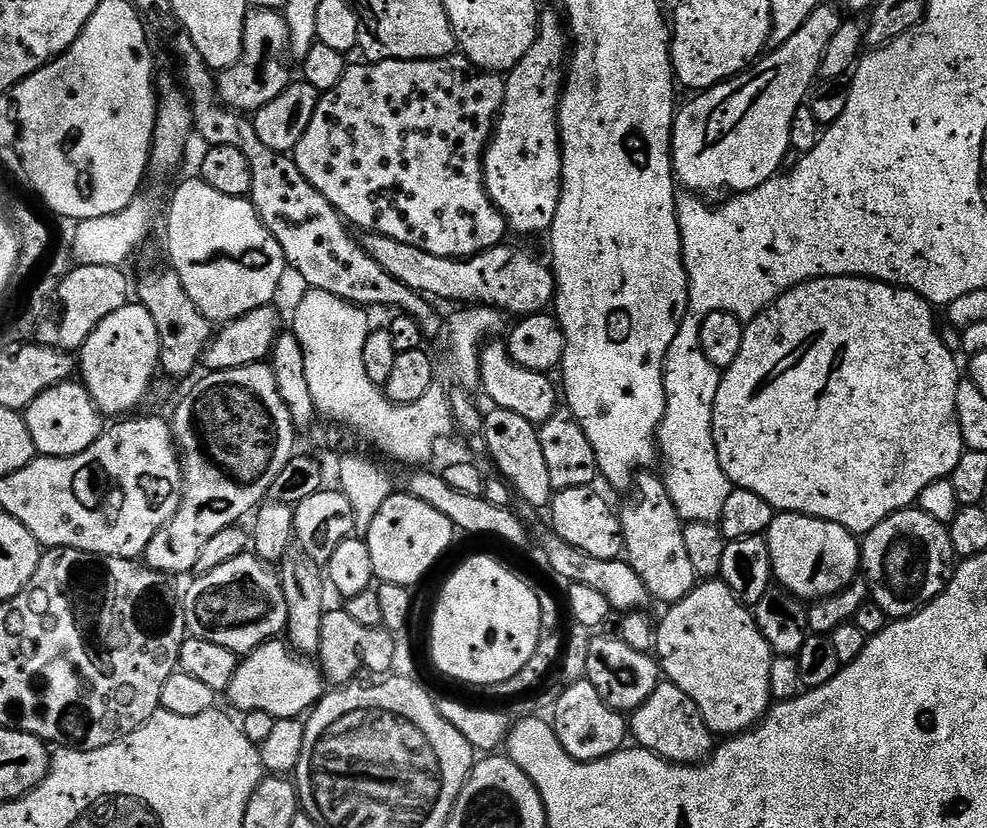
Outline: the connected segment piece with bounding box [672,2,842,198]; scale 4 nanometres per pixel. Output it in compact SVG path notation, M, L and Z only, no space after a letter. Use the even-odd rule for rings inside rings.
M825 2L818 10L814 10L814 14L810 14L810 18L806 18L798 34L782 42L782 46L761 55L755 64L739 76L693 95L696 97L677 111L672 121L672 171L681 189L701 198L749 192L771 180L785 167L784 159L790 155L791 149L791 123L817 83L826 46L830 46L841 22L842 16L831 8L831 3Z

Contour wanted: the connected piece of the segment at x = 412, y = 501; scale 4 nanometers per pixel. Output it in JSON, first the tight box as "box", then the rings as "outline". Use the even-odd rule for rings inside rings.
{"box":[367,494,452,586],"outline":[[[407,494],[386,498],[382,510],[378,510],[374,522],[370,522],[367,538],[375,579],[386,584],[413,586],[443,558],[444,551],[452,544],[452,535],[450,518],[438,514],[434,506],[426,506],[426,502]]]}

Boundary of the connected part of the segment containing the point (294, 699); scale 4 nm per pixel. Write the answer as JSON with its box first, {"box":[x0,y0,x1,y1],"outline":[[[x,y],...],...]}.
{"box":[226,638,326,721],"outline":[[[275,638],[259,645],[241,659],[234,674],[234,682],[230,682],[228,687],[226,699],[240,714],[263,710],[276,721],[295,720],[315,708],[325,691],[326,677],[323,671],[311,659],[297,658],[283,639]]]}

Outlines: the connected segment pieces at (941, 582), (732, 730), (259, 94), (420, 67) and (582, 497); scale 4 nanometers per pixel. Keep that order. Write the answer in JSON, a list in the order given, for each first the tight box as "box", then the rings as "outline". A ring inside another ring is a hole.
[{"box":[860,506,958,618],"outline":[[[913,506],[894,513],[878,526],[874,526],[874,530],[870,530],[867,536],[863,537],[860,559],[862,576],[868,582],[871,600],[882,606],[888,617],[903,618],[913,616],[926,607],[935,596],[941,596],[944,587],[952,579],[958,557],[952,549],[947,527],[942,522],[934,522],[934,518],[930,518],[930,514],[923,512],[919,506]]]},{"box":[655,578,774,738],"outline":[[[717,578],[697,583],[696,589],[686,598],[667,609],[664,621],[659,621],[656,629],[655,655],[663,675],[678,690],[686,690],[690,698],[698,706],[708,729],[717,737],[727,738],[738,736],[742,732],[755,728],[768,712],[772,691],[770,690],[770,666],[774,659],[772,648],[756,625],[755,615],[749,605],[741,602],[726,586],[724,581]]]},{"box":[216,9,290,114],"outline":[[[251,9],[244,23],[242,54],[238,62],[234,62],[234,66],[219,73],[216,81],[216,91],[220,93],[223,104],[241,114],[254,114],[259,108],[266,106],[266,102],[278,98],[278,94],[282,94],[282,90],[286,90],[290,83],[288,68],[280,57],[280,52],[288,51],[288,27],[283,11]]]},{"box":[294,54,506,260],"outline":[[[453,54],[451,56],[443,56],[437,60],[378,60],[375,62],[359,62],[353,63],[342,74],[342,82],[338,82],[338,86],[334,86],[334,90],[323,93],[321,95],[318,106],[314,110],[314,118],[310,118],[310,126],[306,126],[306,134],[302,134],[302,142],[298,142],[298,146],[294,150],[294,159],[298,170],[302,170],[302,174],[306,174],[306,182],[310,182],[310,186],[314,186],[314,190],[318,190],[318,194],[322,194],[322,198],[326,198],[326,202],[330,202],[330,206],[334,206],[337,212],[344,217],[349,225],[357,224],[363,231],[368,234],[377,236],[385,236],[386,238],[394,238],[394,242],[406,242],[410,246],[418,246],[422,250],[426,250],[435,256],[442,258],[450,258],[453,256],[455,260],[462,260],[469,256],[476,256],[479,252],[484,252],[487,248],[495,248],[501,243],[500,240],[506,233],[506,225],[504,216],[492,205],[488,199],[488,191],[484,185],[484,151],[488,149],[488,141],[492,139],[496,117],[500,115],[500,107],[504,104],[504,80],[499,75],[489,74],[482,68],[477,68],[475,64],[471,64],[468,57],[463,54]]]},{"box":[550,487,625,559],"outline":[[[591,487],[556,492],[550,505],[551,531],[555,532],[558,538],[562,538],[564,544],[574,546],[574,550],[583,550],[593,558],[621,559],[625,555],[622,522],[617,509],[612,509],[607,498],[599,496],[596,491],[595,487]]]}]

